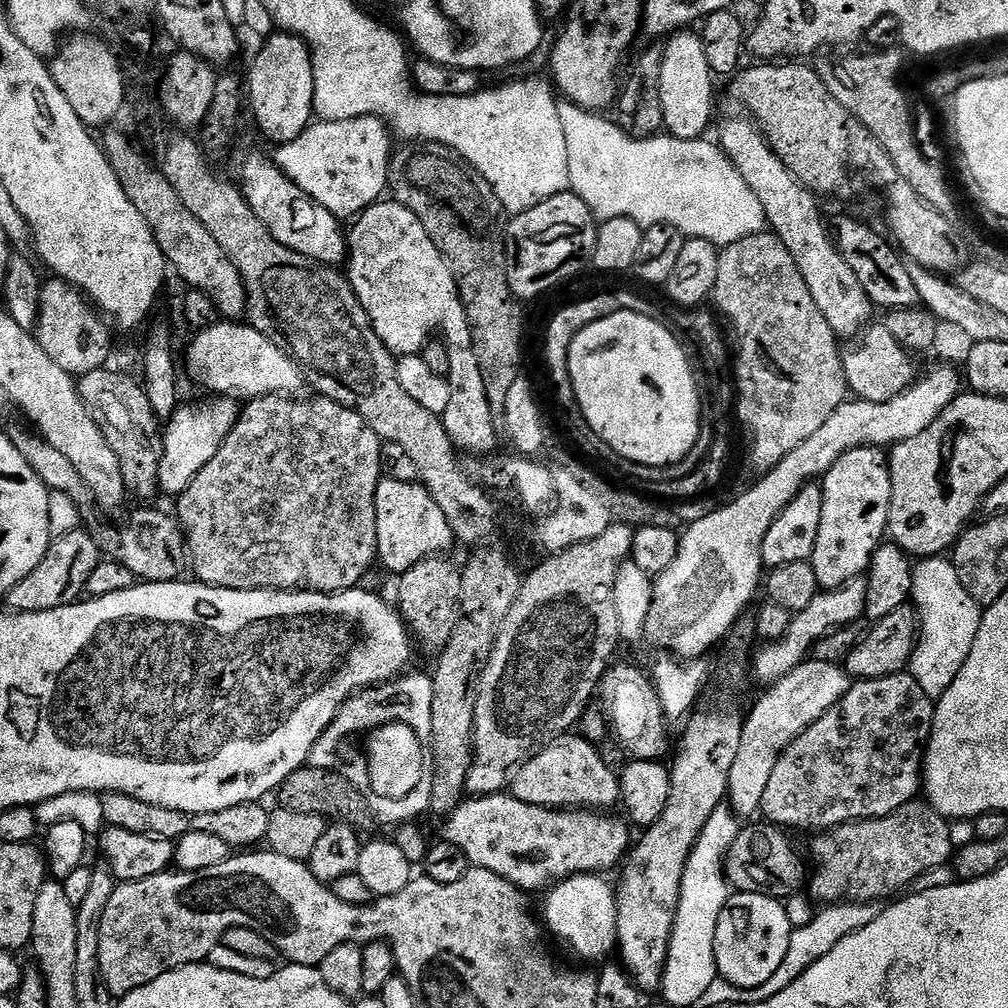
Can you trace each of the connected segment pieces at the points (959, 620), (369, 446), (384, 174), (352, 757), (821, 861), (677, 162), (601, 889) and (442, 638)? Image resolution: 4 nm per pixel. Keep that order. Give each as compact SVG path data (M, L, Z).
M943 555L921 559L913 567L911 599L917 600L917 605L924 604L928 600L928 592L936 599L936 605L932 608L932 620L925 624L923 621L919 629L916 651L912 653L910 661L910 674L922 686L924 693L935 702L942 694L946 694L958 670L962 670L970 654L970 646L974 646L982 608L969 597L968 591L962 586L951 559Z
M277 394L274 396L258 396L247 401L248 404L243 405L242 411L239 413L239 420L232 428L225 441L222 442L221 448L218 450L214 458L202 467L202 470L188 486L186 490L181 493L175 501L176 509L174 515L180 522L181 528L184 530L184 537L188 542L188 552L190 555L191 571L196 571L195 579L201 584L208 584L211 588L229 588L230 590L258 590L259 588L267 588L277 592L344 592L348 588L355 588L361 583L360 580L368 572L368 567L373 563L377 563L378 557L376 555L376 491L382 479L382 469L380 466L380 435L375 432L367 422L356 413L355 408L347 408L333 400L326 400L323 398L315 398L316 400L296 400L300 398L293 398L288 394Z
M379 116L315 121L286 146L286 175L337 219L355 219L387 193L394 151L391 139L391 129Z
M416 672L413 676L401 675L399 678L367 690L353 694L338 710L334 722L326 726L326 730L314 742L308 759L311 767L321 768L327 772L336 772L352 784L353 789L364 778L366 772L374 772L374 764L370 756L364 753L364 743L368 736L383 733L386 722L390 720L408 720L412 724L420 724L426 730L426 742L432 738L432 678L431 675Z
M913 802L904 804L882 818L852 820L849 824L840 824L837 828L821 831L813 835L816 837L812 840L813 861L811 860L810 879L806 885L806 892L809 892L814 899L821 900L819 903L824 906L841 902L871 904L887 901L911 889L916 879L934 870L934 866L942 866L953 859L952 832L948 827L950 827L949 821L939 812L935 812L931 804Z
M571 102L558 103L562 130L566 130L568 155L568 187L586 206L590 206L597 221L610 218L630 218L643 229L659 224L676 227L693 240L708 240L717 246L727 246L747 236L758 236L765 231L766 219L760 199L746 186L742 174L708 138L679 140L667 134L638 137L631 132L603 120L603 115Z
M600 874L570 876L559 881L544 900L542 920L547 931L569 944L584 960L596 960L617 947L616 893L613 885L608 885L604 879Z
M444 554L427 556L401 575L398 611L419 647L421 644L424 648L444 649L454 634L456 623L460 621L462 568L459 563L456 565L448 558Z

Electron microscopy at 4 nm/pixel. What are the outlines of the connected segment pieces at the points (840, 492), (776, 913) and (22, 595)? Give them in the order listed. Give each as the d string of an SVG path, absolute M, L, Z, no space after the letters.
M879 447L852 448L822 477L822 522L818 526L818 538L814 542L810 561L821 589L841 588L851 580L867 573L876 549L881 547L888 530L888 515L892 501L892 479L888 469L888 456Z
M736 892L729 895L724 908L718 914L718 926L714 934L714 958L717 973L734 986L757 988L774 975L782 966L786 950L790 950L790 938L794 921L788 917L785 905L772 896L760 892Z
M85 530L67 532L56 536L48 545L46 554L38 566L14 590L10 590L6 597L7 607L14 612L41 612L51 608L61 608L67 604L75 604L84 596L86 578L98 566L102 559L100 546L95 535Z

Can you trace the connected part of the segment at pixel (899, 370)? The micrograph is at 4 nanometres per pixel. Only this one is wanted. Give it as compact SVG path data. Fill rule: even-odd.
M887 323L875 324L859 337L861 340L857 348L852 348L849 352L847 349L843 353L844 373L846 387L855 399L881 404L898 398L898 394L902 394L911 384L916 383L918 371L916 372L916 364L912 361L915 360L913 353L902 347L898 338L894 338L894 334L890 334Z

